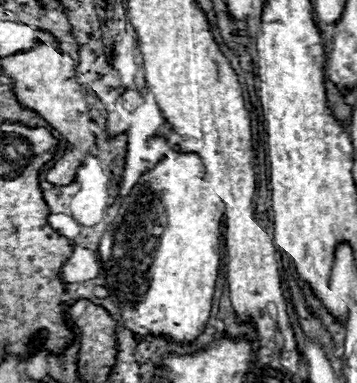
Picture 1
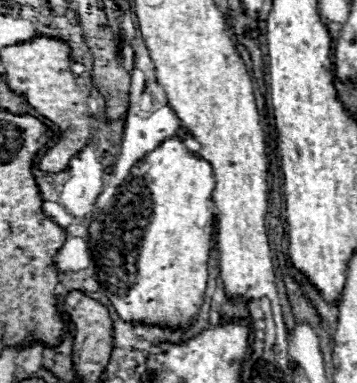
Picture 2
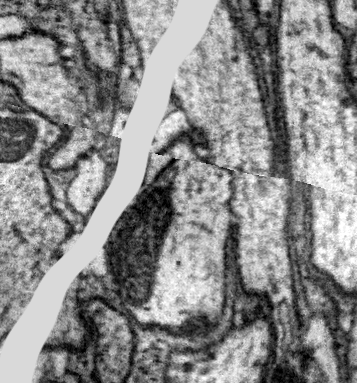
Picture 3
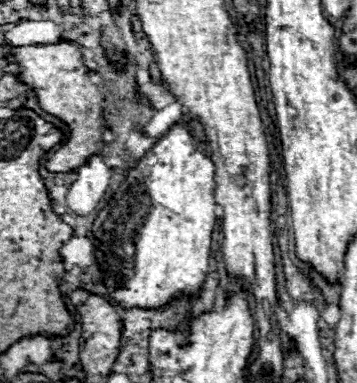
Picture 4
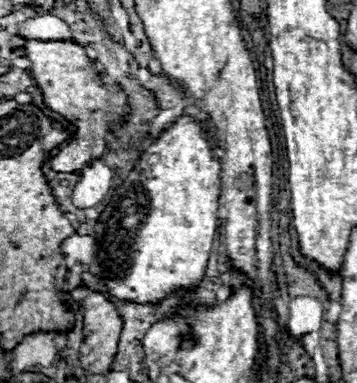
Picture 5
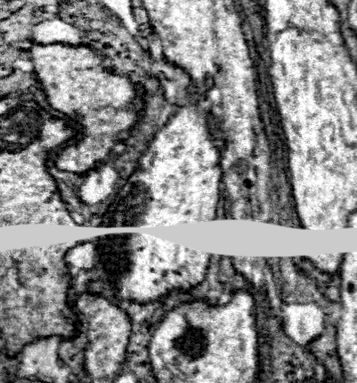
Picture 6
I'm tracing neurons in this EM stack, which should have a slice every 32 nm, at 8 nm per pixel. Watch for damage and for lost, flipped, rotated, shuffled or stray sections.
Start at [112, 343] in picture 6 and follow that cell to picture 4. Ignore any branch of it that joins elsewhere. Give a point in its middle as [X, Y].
[101, 328]

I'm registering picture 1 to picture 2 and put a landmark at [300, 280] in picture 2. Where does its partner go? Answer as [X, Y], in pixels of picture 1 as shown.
[307, 283]

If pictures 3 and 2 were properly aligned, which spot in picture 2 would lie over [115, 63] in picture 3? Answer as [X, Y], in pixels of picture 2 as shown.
[129, 70]

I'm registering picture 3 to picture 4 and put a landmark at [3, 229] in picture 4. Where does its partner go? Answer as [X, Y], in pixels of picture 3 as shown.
[8, 223]

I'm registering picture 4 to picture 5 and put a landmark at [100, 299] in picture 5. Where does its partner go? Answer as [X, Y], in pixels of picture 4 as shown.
[102, 300]

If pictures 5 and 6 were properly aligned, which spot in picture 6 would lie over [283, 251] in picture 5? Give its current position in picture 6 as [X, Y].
[281, 262]

